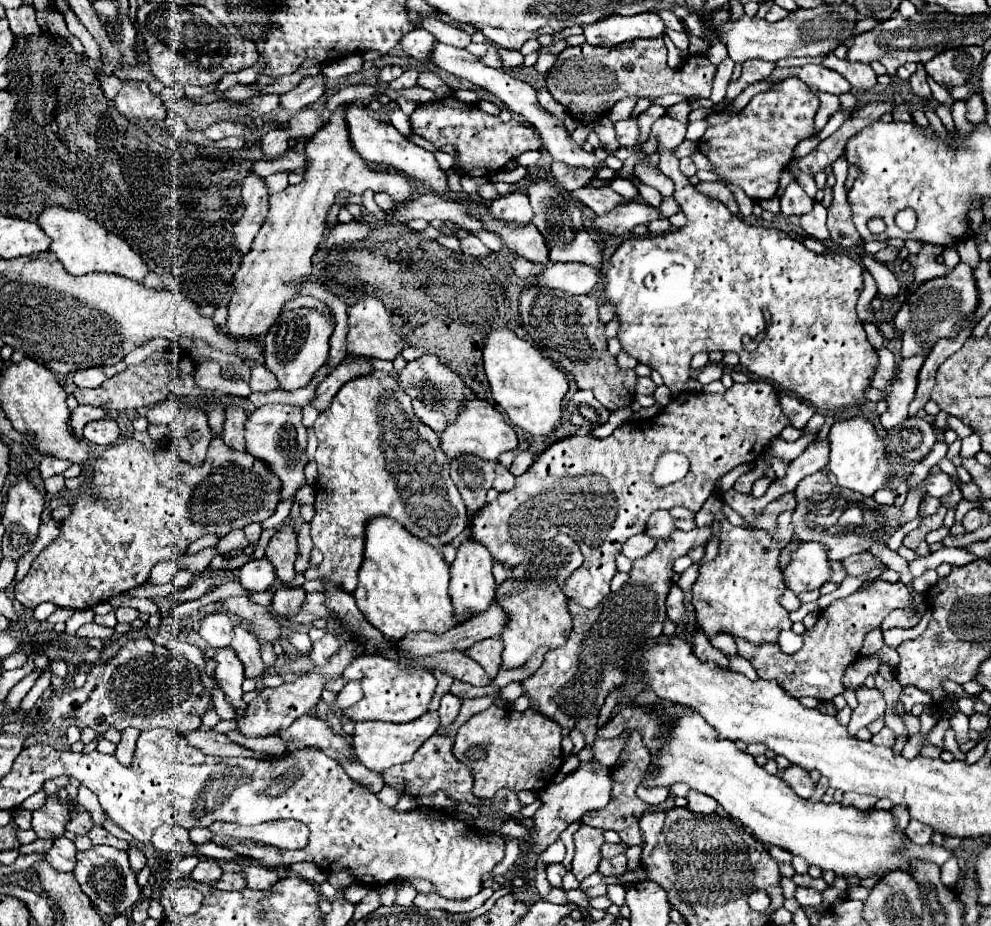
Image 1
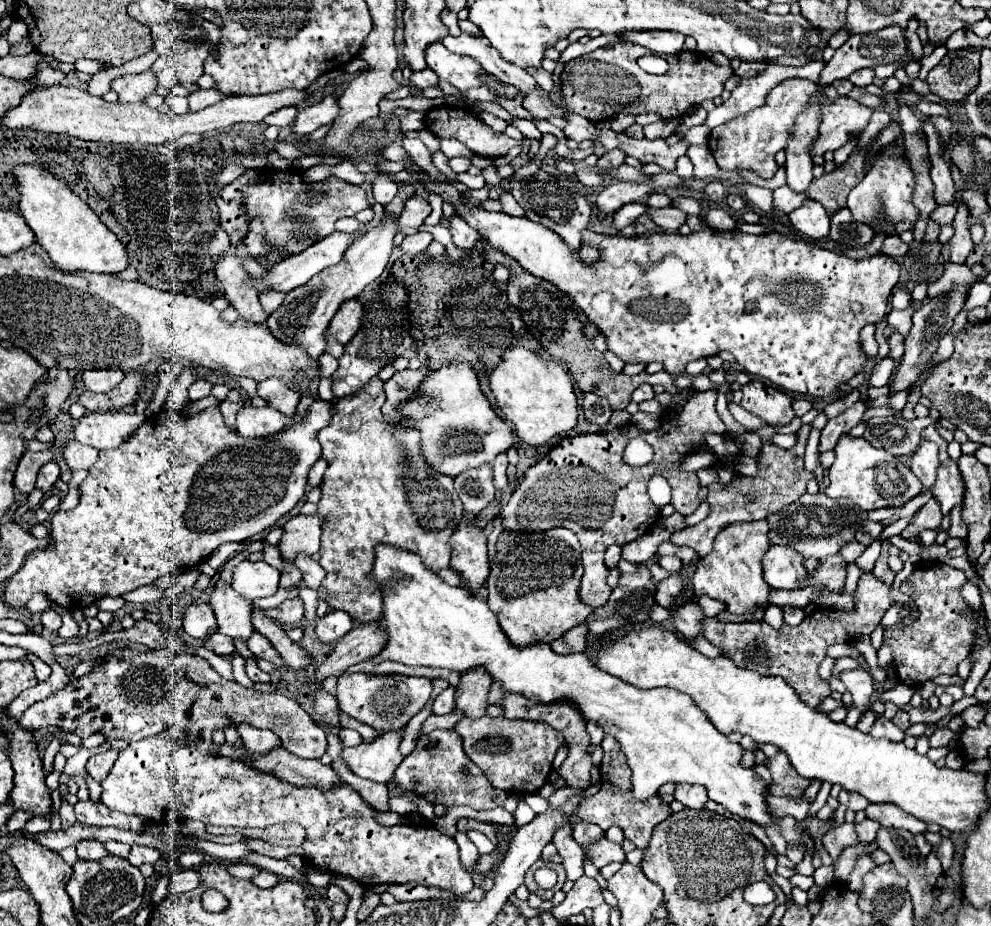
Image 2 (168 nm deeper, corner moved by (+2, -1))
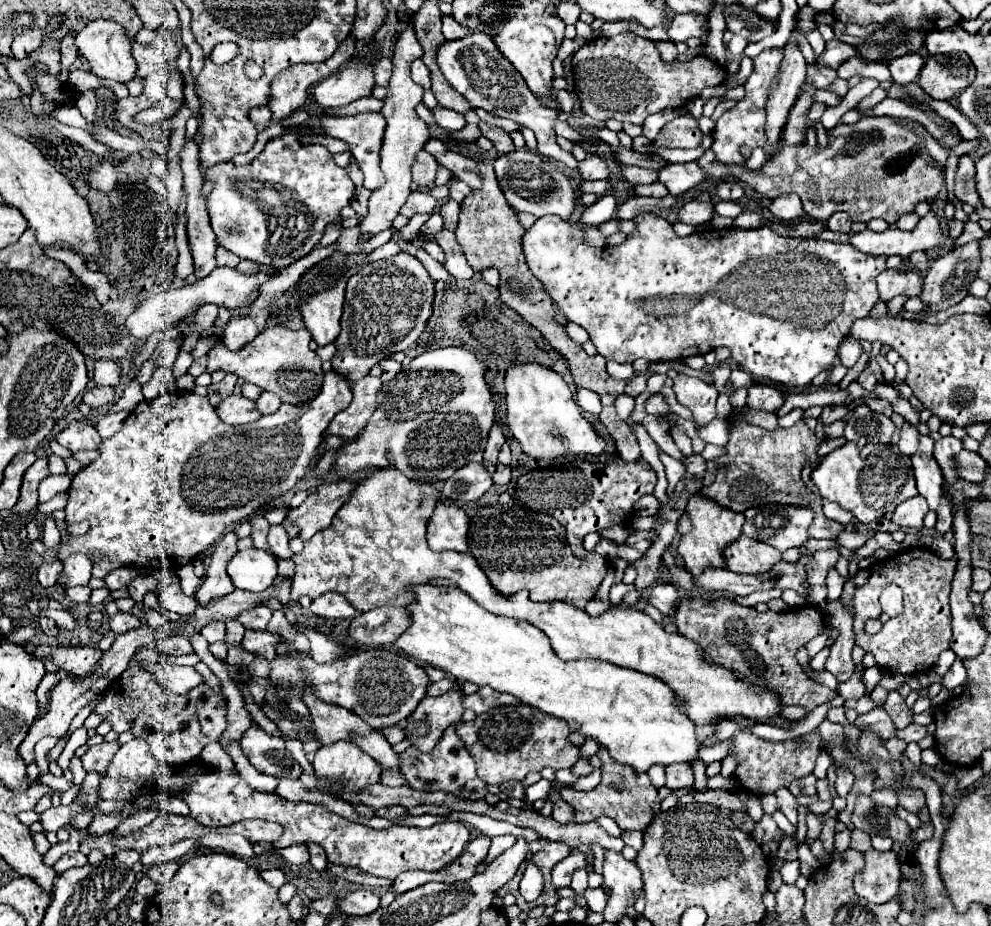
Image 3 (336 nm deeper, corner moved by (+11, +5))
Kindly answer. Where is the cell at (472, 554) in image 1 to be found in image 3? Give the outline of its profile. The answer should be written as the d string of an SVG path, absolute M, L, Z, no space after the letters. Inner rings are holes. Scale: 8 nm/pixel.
M440 502L428 522L428 546L434 552L468 552L468 526L470 518L462 508Z

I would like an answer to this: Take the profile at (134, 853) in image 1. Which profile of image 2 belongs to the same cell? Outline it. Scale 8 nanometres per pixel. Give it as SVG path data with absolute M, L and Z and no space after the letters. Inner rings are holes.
M109 841L104 844L109 854L127 859L130 852L130 846L122 842Z

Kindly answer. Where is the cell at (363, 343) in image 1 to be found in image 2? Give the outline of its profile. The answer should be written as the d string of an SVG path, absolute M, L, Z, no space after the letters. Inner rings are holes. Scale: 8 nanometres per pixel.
M345 300L337 310L337 316L333 316L327 332L333 334L339 344L347 344L359 328L361 316L363 316L361 304L357 300Z

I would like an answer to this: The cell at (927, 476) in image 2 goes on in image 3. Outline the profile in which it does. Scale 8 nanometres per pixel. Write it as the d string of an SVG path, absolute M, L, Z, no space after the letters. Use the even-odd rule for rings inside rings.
M904 424L904 428L902 428L902 436L900 436L900 442L898 442L900 452L906 454L906 456L912 456L912 454L916 452L916 446L918 446L918 442L916 442L918 436L920 436L918 430L914 430L914 428L910 428L908 424Z

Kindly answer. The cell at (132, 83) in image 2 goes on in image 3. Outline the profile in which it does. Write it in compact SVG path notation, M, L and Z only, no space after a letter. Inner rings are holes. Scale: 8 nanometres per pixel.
M90 22L76 36L76 46L90 60L92 72L96 76L122 84L136 76L136 62L130 54L130 40L116 22Z

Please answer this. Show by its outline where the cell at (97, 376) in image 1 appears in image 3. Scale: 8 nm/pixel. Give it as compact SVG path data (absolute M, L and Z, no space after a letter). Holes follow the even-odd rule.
M96 360L94 364L94 384L108 384L115 387L120 380L120 366L110 360Z

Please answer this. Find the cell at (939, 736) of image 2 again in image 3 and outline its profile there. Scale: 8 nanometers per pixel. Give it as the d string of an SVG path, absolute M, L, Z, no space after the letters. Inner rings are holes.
M908 724L906 728L898 730L896 736L902 738L902 740L906 740L906 742L920 742L920 740L926 736L926 726L920 726L920 724Z

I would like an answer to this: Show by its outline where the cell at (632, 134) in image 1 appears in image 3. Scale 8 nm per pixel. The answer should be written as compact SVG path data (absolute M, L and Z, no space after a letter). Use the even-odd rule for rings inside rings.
M588 154L586 160L578 164L578 172L580 172L580 178L584 180L604 180L610 176L608 162L596 154Z

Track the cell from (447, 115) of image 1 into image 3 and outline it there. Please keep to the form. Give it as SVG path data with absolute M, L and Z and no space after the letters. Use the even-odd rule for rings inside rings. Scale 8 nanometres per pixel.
M482 122L480 124L480 132L482 132L482 136L486 136L494 144L494 148L500 154L506 154L506 152L512 152L514 150L514 144L512 144L508 132L504 132L502 128L494 128L494 126L488 126L486 122Z

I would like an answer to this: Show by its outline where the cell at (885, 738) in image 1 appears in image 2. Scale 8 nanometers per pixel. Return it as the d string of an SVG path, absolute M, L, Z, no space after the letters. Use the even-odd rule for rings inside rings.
M877 718L875 724L873 724L873 728L869 730L869 734L871 734L873 738L887 738L887 740L891 740L891 742L901 742L901 740L905 738L905 732L899 730L899 728L893 724L893 720L887 720L887 718Z

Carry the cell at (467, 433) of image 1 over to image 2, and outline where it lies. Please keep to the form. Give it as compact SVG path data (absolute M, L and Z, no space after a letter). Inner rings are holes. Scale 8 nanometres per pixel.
M449 362L429 372L417 394L401 402L401 426L421 432L421 454L437 472L455 478L465 468L493 462L497 454L513 446L513 428L499 418L483 396L477 374L469 362Z

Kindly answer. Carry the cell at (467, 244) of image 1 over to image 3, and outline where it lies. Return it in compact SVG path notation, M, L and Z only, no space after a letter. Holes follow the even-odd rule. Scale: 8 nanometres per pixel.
M448 200L440 206L440 214L444 218L444 228L454 230L456 228L456 218L460 214L460 204L456 200Z

